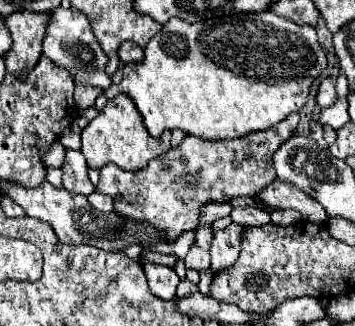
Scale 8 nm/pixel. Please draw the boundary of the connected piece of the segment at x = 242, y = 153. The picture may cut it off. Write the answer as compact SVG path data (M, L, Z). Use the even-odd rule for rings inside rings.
M290 114L278 122L278 126L224 142L206 142L196 136L186 136L178 148L154 158L154 162L142 170L126 172L112 163L102 167L96 190L112 196L114 212L122 214L122 218L150 224L172 244L182 232L196 228L202 204L228 202L234 196L254 196L268 186L276 178L270 158L278 146L294 134L298 120L298 114Z

